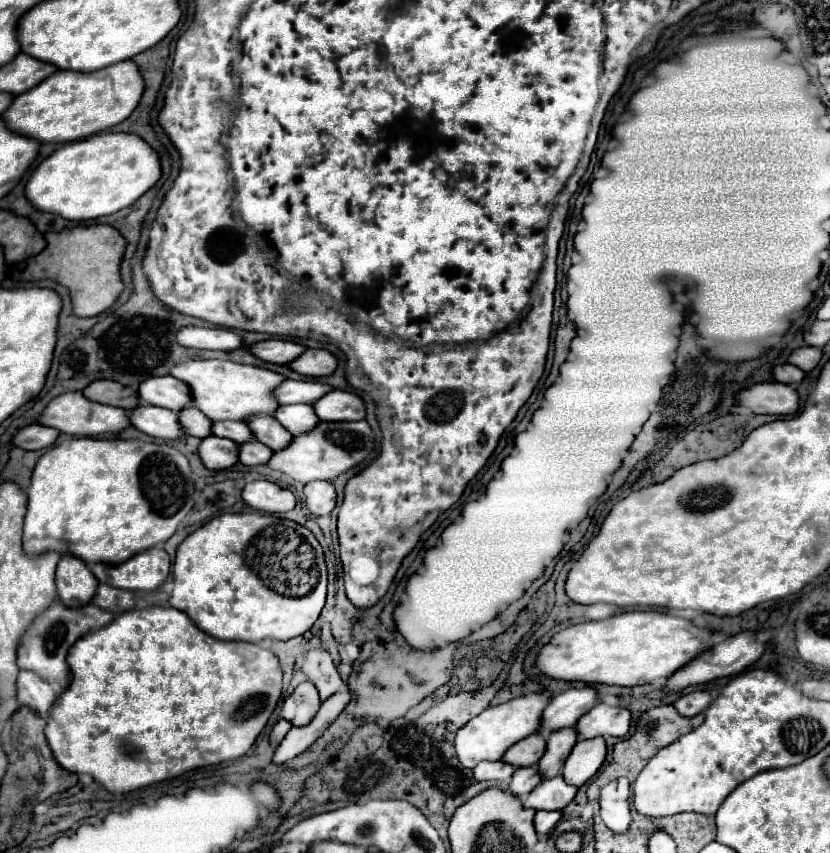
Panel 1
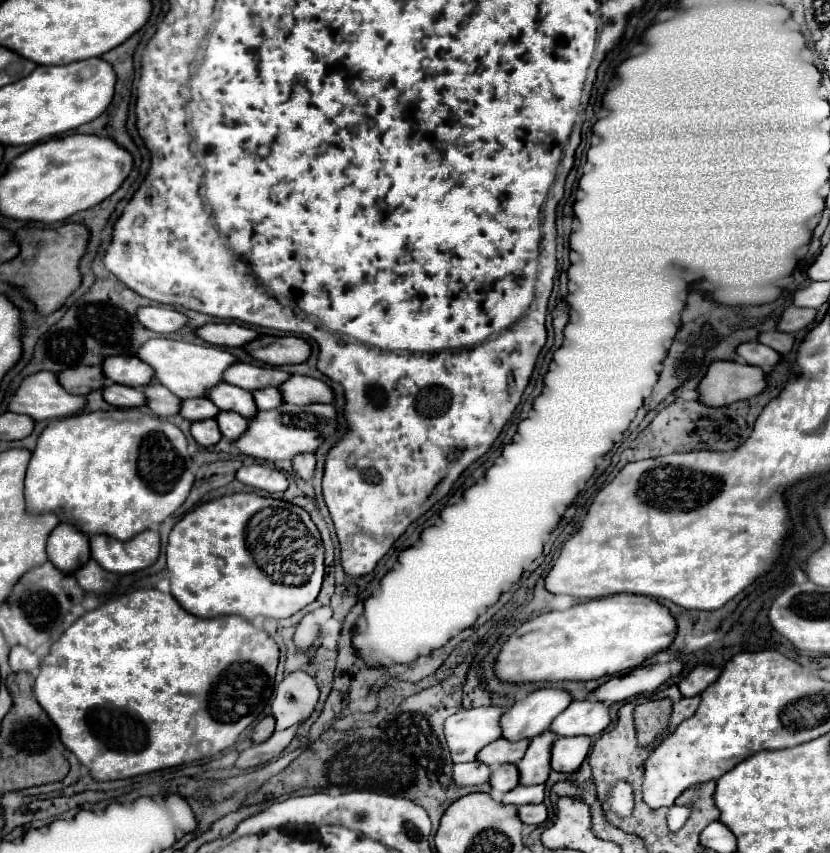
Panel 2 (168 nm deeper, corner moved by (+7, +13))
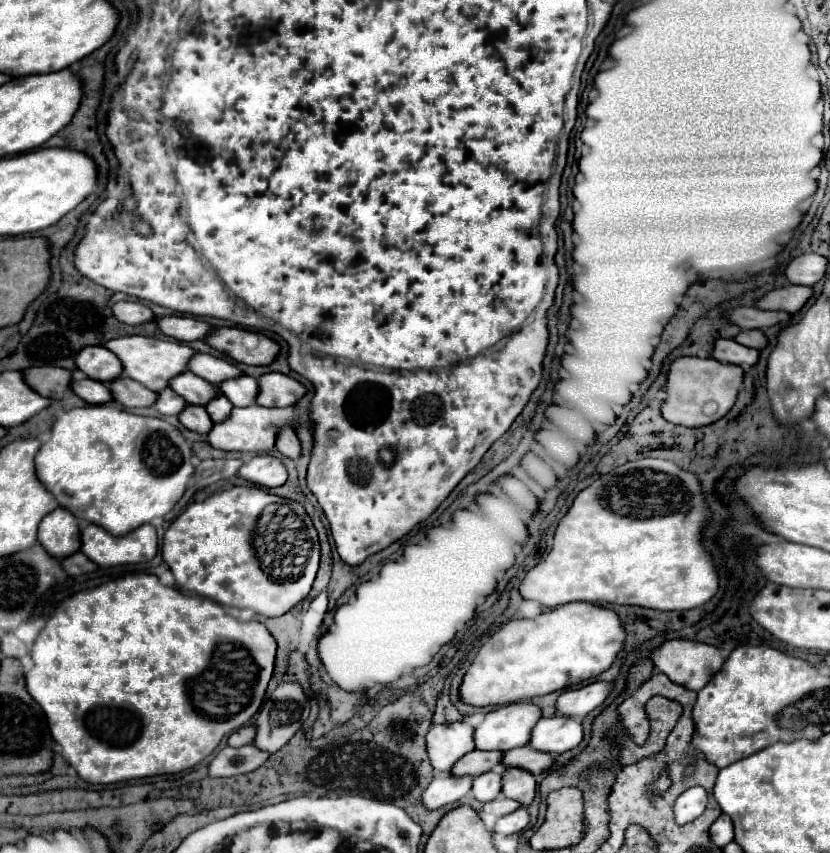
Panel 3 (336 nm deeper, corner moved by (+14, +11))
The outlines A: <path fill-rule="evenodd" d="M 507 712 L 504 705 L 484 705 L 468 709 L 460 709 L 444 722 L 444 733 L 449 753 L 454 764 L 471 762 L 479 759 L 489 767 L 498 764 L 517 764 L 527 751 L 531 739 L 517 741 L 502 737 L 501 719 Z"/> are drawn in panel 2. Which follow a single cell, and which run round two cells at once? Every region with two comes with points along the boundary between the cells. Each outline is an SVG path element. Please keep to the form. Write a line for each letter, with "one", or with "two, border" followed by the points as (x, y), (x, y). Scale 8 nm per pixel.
A: two, border (501, 737), (487, 743), (478, 752), (478, 758)

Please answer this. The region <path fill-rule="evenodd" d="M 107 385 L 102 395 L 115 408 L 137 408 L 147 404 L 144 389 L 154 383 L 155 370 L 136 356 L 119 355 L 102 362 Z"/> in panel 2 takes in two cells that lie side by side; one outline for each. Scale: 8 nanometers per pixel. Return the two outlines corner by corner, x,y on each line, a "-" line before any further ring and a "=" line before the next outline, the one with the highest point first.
119,355
102,362
107,383
117,383
131,386
135,389
145,389
154,383
155,370
136,356
=
108,383
103,388
102,395
105,401
115,408
137,408
147,404
144,389
135,389
131,386

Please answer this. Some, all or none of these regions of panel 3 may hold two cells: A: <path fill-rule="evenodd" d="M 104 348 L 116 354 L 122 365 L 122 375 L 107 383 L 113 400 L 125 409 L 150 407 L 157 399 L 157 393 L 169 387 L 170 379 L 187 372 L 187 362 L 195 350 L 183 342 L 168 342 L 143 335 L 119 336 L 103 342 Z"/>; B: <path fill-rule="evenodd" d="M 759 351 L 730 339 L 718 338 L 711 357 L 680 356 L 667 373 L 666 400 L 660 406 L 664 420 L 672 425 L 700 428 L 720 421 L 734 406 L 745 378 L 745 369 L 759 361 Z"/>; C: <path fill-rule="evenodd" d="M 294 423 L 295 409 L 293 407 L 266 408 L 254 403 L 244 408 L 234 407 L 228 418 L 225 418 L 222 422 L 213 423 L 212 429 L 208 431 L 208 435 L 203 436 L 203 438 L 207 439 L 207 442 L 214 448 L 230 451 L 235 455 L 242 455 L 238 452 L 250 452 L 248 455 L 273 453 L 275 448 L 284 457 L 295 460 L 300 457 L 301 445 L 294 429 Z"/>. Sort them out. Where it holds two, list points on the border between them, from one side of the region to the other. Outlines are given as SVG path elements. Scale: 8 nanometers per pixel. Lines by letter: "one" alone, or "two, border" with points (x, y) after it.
A: two, border (122, 375), (135, 379), (156, 393)
B: two, border (710, 357), (723, 362), (735, 363), (744, 369)
C: two, border (293, 427), (289, 424), (283, 424), (276, 431), (275, 447)

